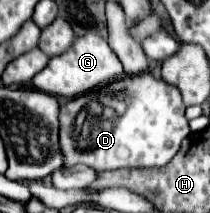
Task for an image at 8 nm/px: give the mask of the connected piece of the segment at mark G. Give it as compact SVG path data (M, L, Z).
M86 33L82 37L76 37L72 47L66 53L52 57L50 63L38 75L34 75L32 83L38 91L44 91L56 97L78 97L88 93L94 87L108 85L122 77L124 77L122 63L118 63L118 57L114 55L114 51L110 51L106 39L102 39L96 33Z

